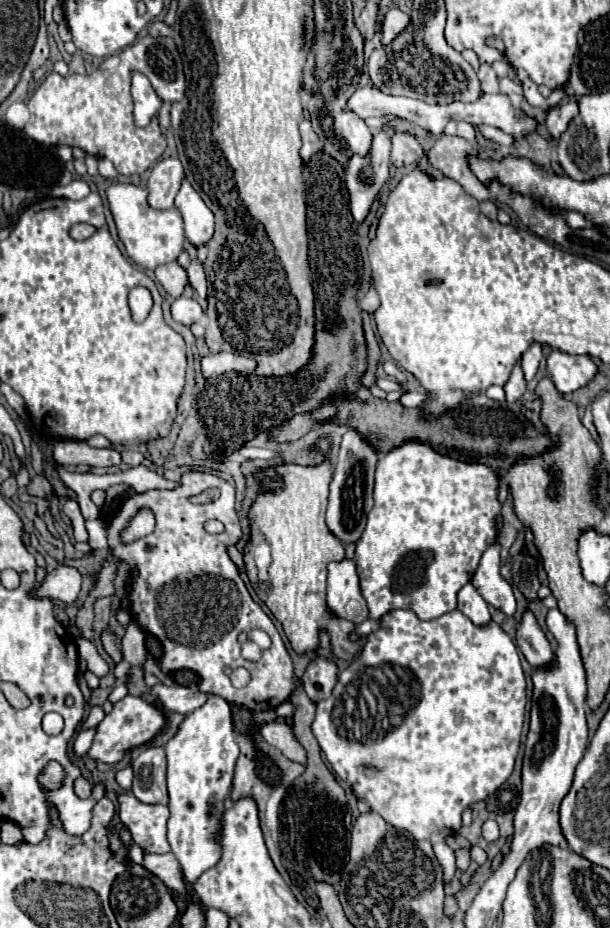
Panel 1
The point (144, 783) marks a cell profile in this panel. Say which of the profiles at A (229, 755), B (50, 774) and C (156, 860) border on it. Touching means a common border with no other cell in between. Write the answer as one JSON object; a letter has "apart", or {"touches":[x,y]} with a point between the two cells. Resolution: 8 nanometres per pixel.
{"A":{"touches":[166,773]},"B":"apart","C":"apart"}

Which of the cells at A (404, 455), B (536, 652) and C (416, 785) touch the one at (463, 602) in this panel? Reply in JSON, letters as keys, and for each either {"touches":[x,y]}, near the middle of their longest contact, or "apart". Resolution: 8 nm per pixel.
{"A":{"touches":[458,591]},"B":"apart","C":{"touches":[471,619]}}

